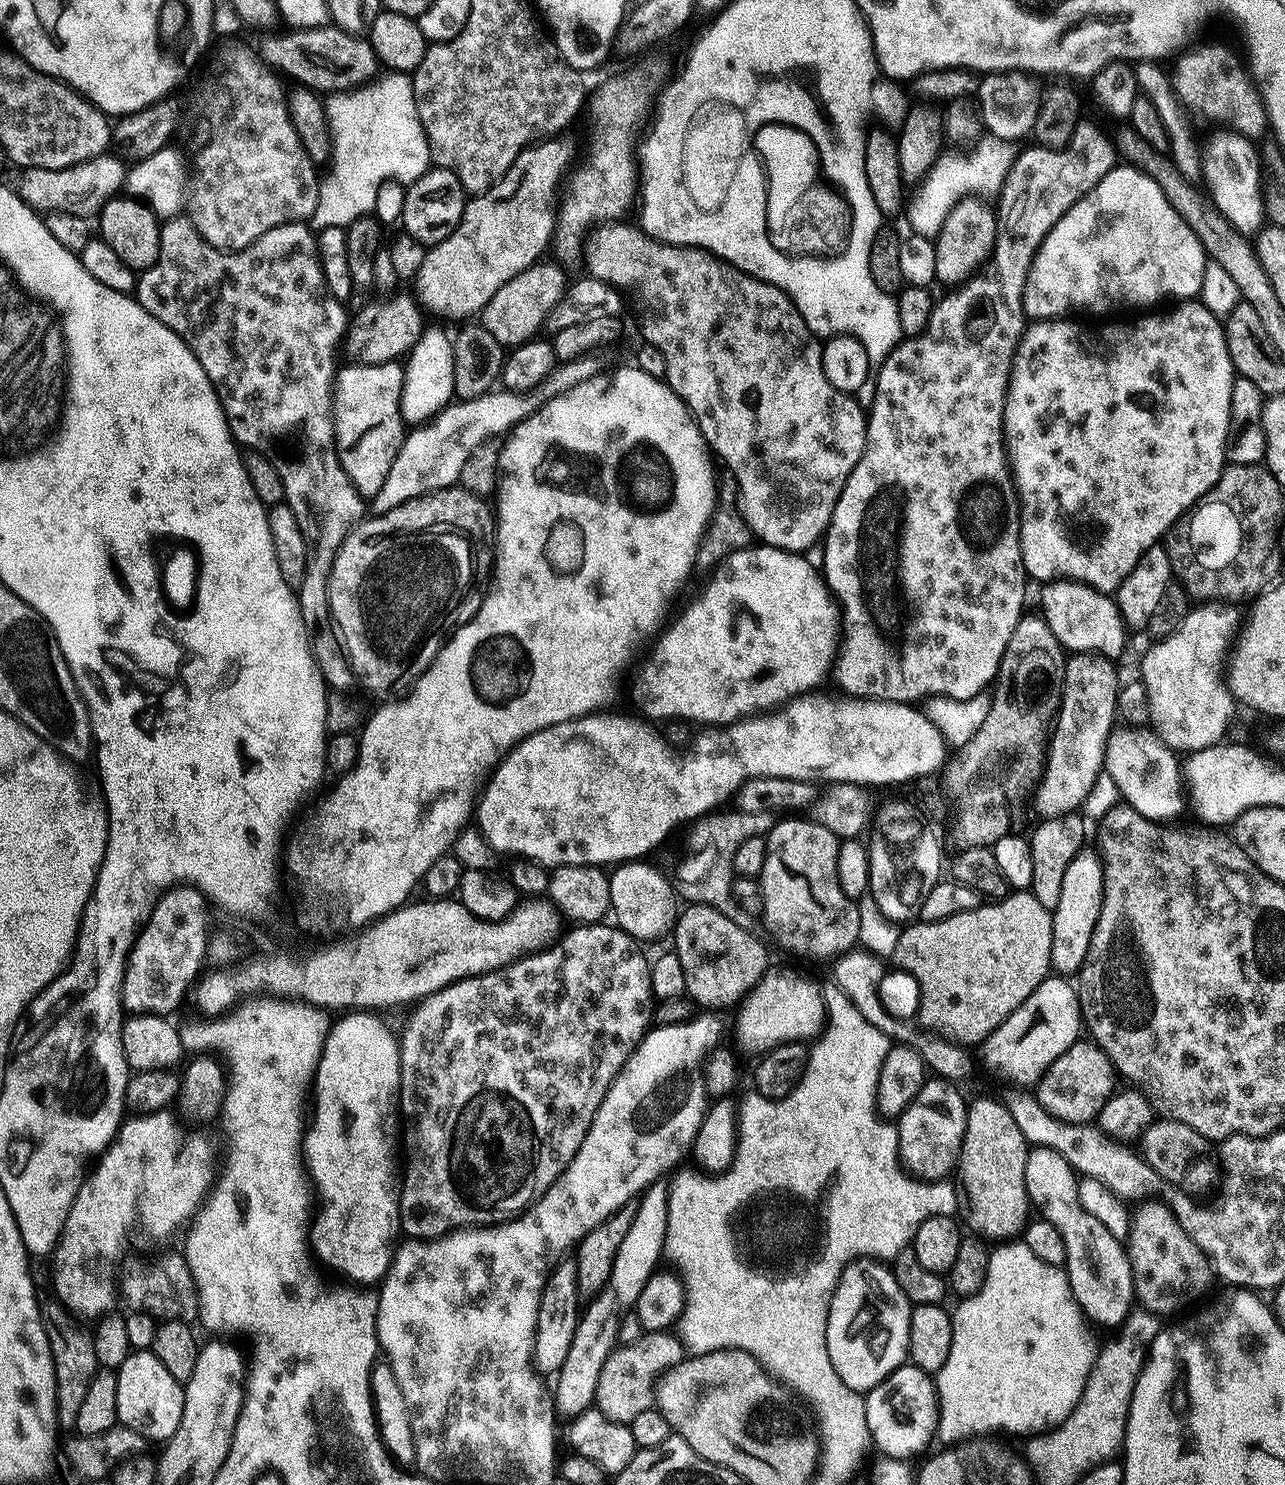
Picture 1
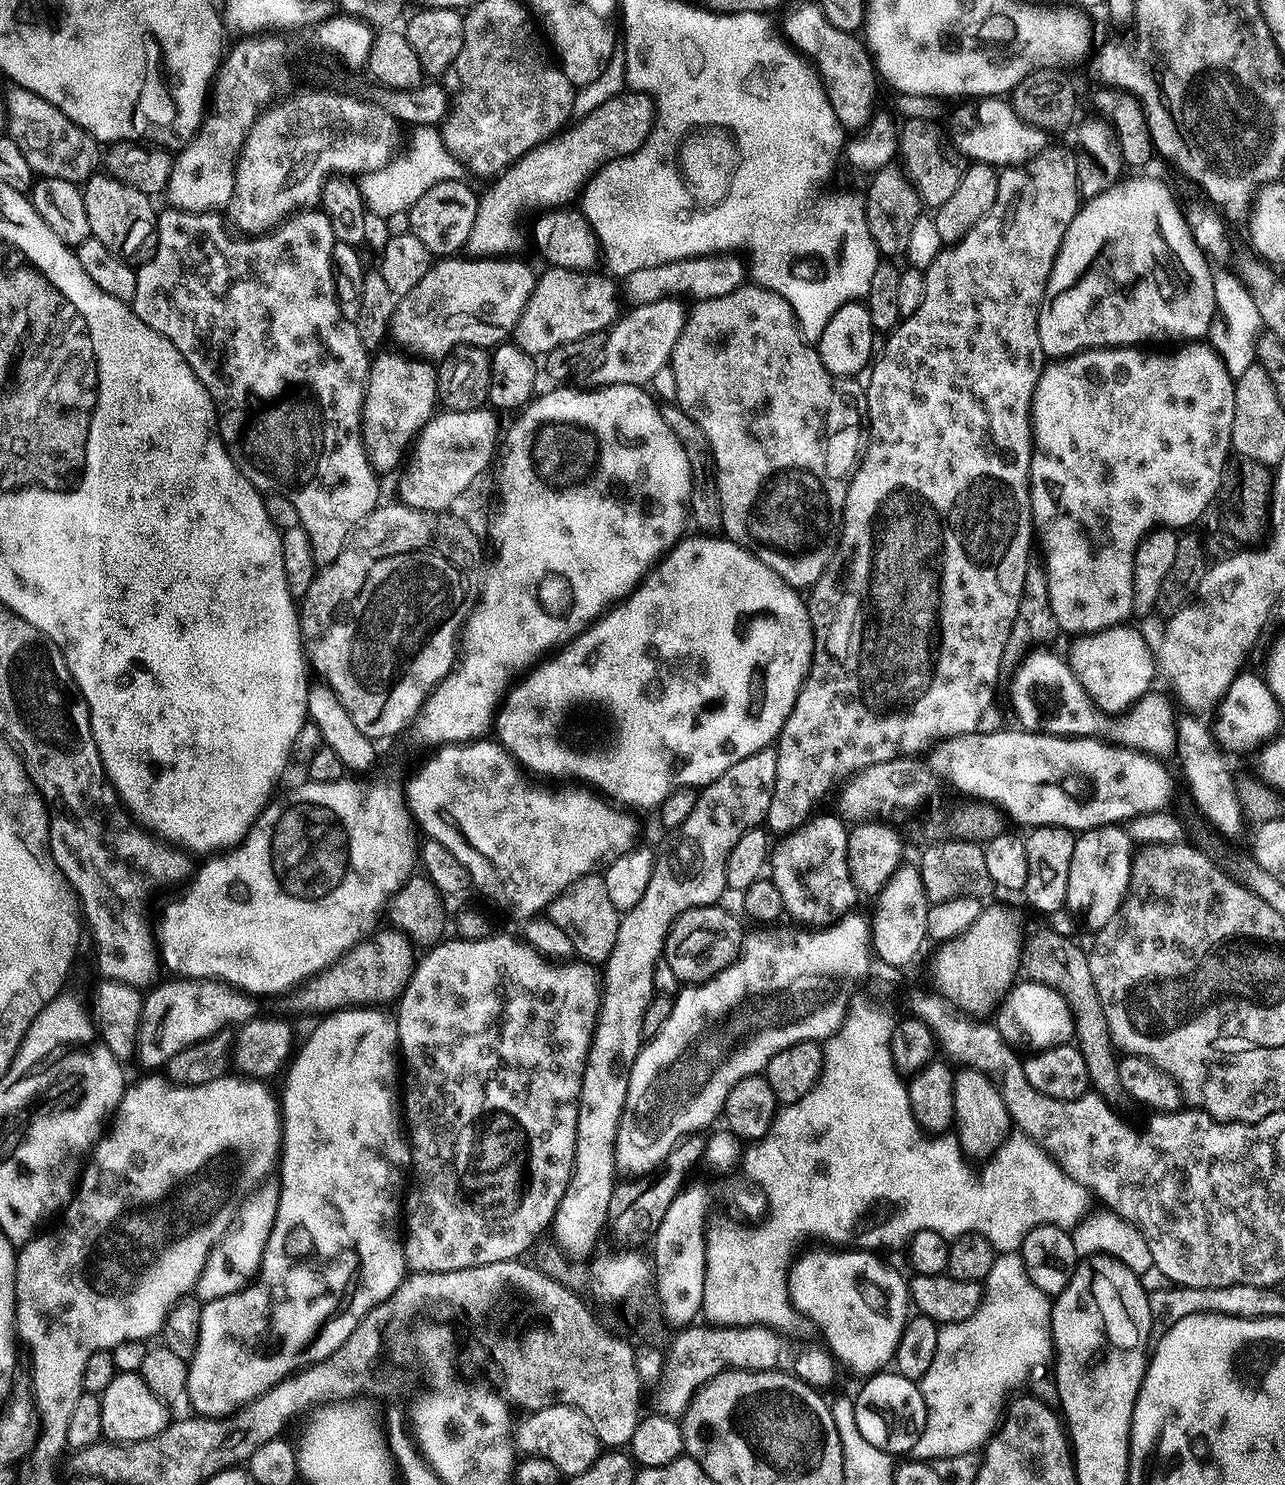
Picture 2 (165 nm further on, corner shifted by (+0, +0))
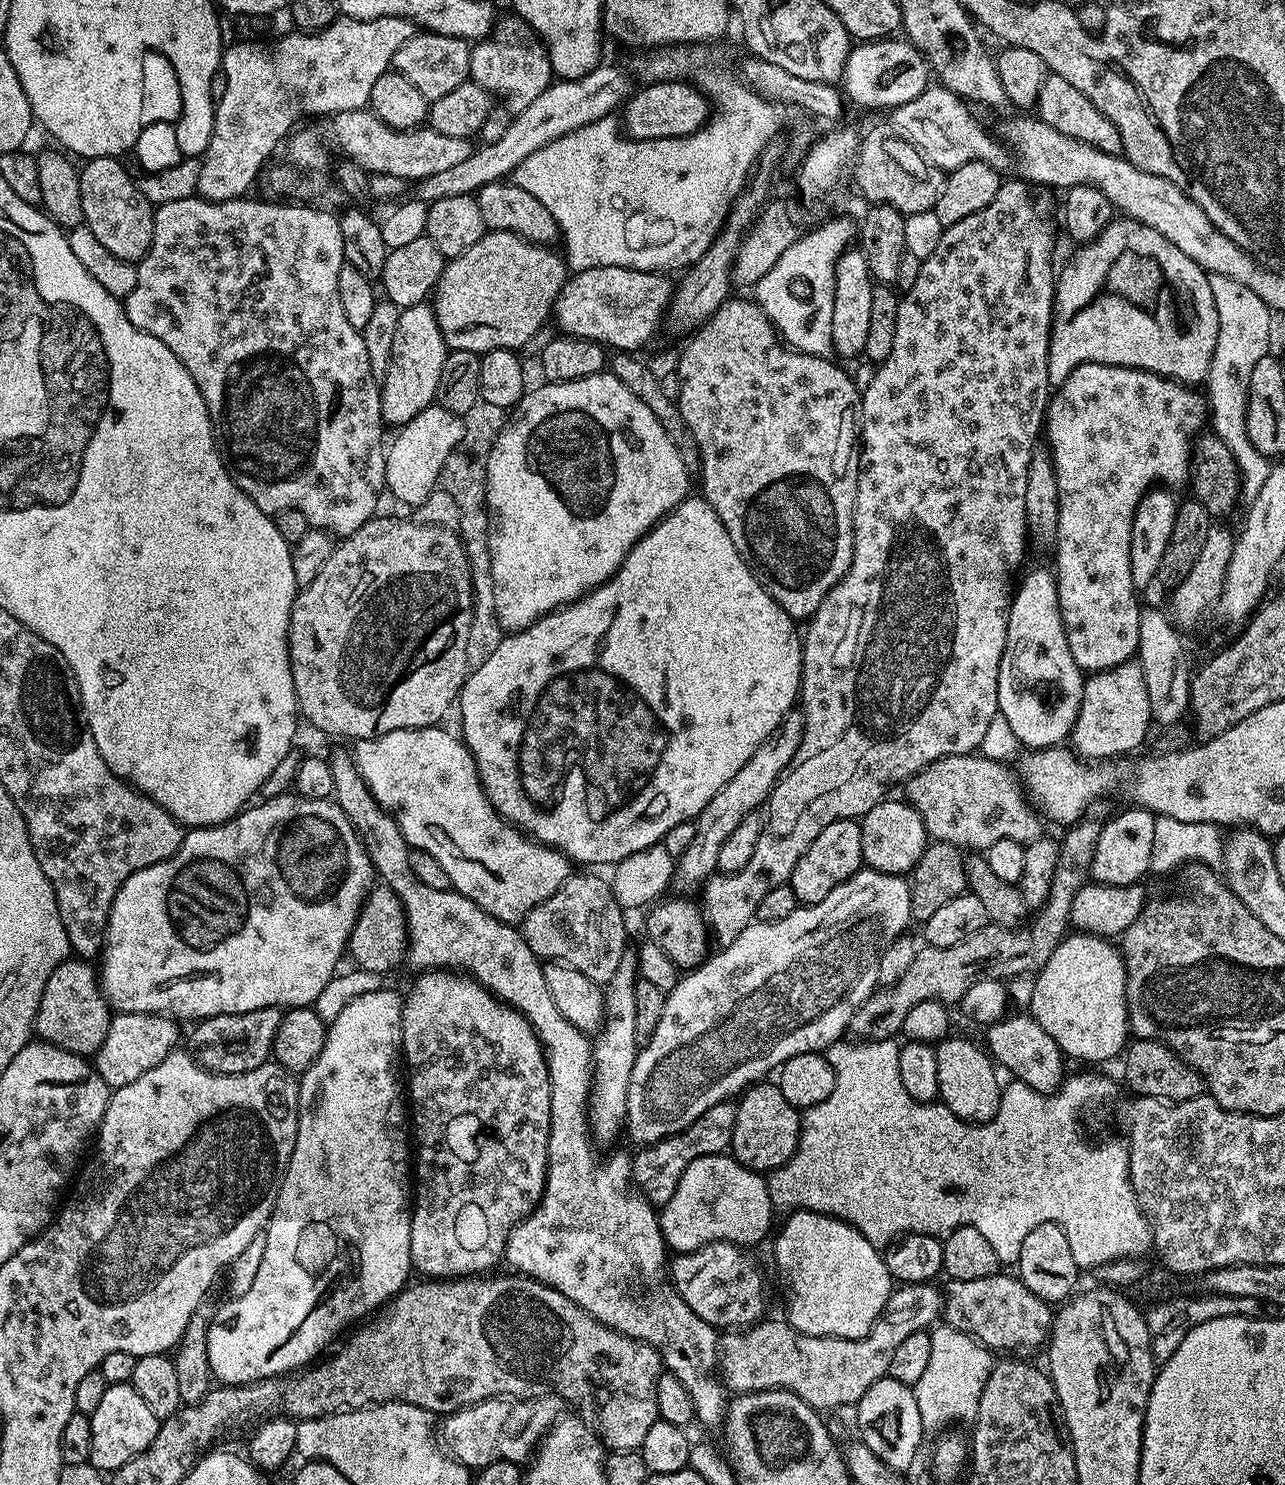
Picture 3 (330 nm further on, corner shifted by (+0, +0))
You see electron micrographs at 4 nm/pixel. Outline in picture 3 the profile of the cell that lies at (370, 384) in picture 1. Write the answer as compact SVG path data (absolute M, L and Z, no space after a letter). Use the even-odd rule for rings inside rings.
M431 303L415 304L400 310L398 326L394 333L394 350L390 354L390 366L379 385L380 418L385 425L406 425L434 403L440 385L440 371L449 351L436 321L436 309Z

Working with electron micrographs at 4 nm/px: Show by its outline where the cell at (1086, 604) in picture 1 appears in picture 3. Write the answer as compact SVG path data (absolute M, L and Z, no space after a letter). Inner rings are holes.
M1139 662L1119 664L1085 679L1070 744L1076 755L1085 761L1108 762L1116 758L1112 756L1124 756L1134 751L1147 738L1151 724L1154 724L1154 717L1150 698L1146 698L1146 678L1142 678L1142 666Z

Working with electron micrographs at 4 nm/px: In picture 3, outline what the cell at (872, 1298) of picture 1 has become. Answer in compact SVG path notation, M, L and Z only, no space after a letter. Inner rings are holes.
M802 1208L791 1213L792 1216L775 1233L776 1236L776 1264L780 1267L780 1276L784 1279L784 1288L788 1291L788 1313L786 1319L792 1327L811 1336L837 1336L843 1340L862 1340L876 1324L879 1316L884 1314L884 1307L894 1291L894 1281L884 1265L881 1249L876 1248L861 1232L847 1220L840 1220L837 1216L828 1216L825 1212L812 1212L809 1208Z

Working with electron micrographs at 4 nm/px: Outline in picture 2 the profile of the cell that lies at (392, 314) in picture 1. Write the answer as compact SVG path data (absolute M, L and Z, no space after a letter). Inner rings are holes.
M440 258L433 263L431 270L405 296L396 301L396 309L392 315L390 336L401 344L401 349L415 354L420 358L443 358L456 347L457 344L477 344L480 348L491 349L497 343L498 337L488 328L497 328L500 332L511 333L515 329L518 318L530 294L536 285L537 273L532 272L528 264L523 264L516 258ZM473 320L481 324L484 329L476 328L468 332L468 323Z

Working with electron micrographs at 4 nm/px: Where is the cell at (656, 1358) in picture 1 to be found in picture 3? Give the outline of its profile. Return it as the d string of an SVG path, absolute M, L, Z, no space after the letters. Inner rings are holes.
M932 1282L900 1284L890 1294L884 1314L862 1340L811 1336L799 1332L784 1318L765 1318L743 1330L725 1331L720 1336L719 1371L727 1387L736 1394L781 1388L798 1394L817 1410L857 1405L874 1382L888 1376L898 1345L910 1334L931 1329L941 1319L944 1298L936 1286Z

